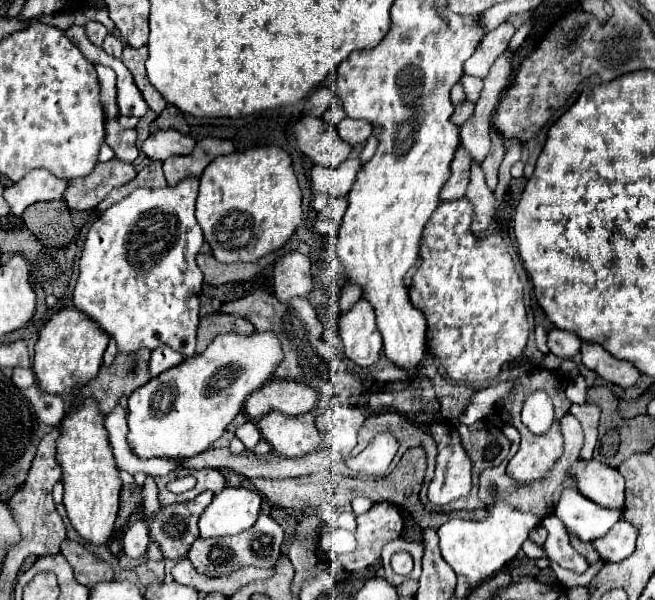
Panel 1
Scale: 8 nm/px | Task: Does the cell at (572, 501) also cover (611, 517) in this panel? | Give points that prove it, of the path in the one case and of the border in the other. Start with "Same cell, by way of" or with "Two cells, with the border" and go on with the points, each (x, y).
Same cell, by way of (592, 519)

